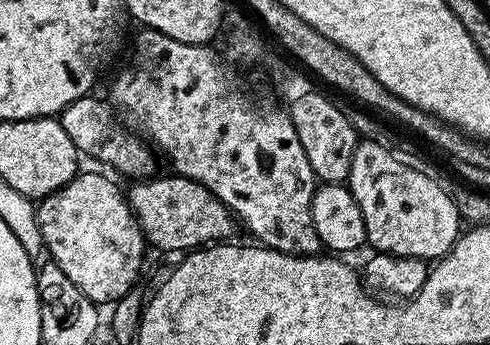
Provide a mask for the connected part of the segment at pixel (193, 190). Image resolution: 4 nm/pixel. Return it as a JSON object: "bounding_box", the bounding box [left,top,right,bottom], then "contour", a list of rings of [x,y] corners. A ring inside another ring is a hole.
{"bounding_box":[127,175,235,254],"contour":[[[161,175],[130,183],[130,188],[127,188],[129,208],[139,222],[146,245],[153,247],[154,244],[161,252],[185,254],[232,237],[229,235],[233,232],[233,224],[235,228],[235,217],[226,204],[219,202],[219,198],[207,190],[207,186],[186,176]]]}

